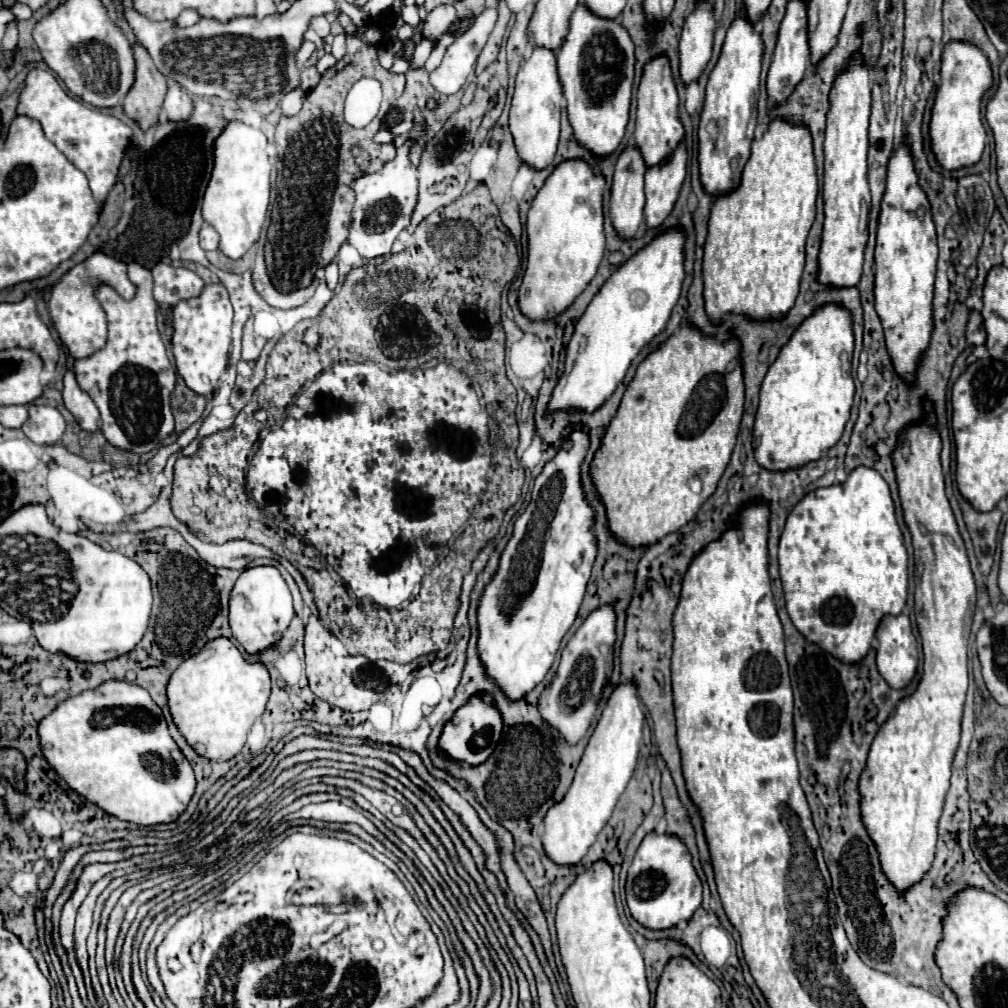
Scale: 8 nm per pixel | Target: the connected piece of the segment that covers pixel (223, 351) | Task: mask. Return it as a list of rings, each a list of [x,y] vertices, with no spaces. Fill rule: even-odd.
[[[208,284],[198,298],[182,300],[172,310],[172,352],[176,358],[178,374],[184,378],[186,386],[200,396],[210,394],[220,374],[228,366],[230,356],[230,328],[232,328],[232,304],[228,292],[222,284]]]

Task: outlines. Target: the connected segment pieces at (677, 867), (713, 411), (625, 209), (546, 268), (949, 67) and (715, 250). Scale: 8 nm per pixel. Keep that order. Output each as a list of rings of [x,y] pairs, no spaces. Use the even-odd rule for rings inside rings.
[[[650,832],[644,836],[628,870],[626,902],[634,920],[652,930],[670,928],[680,920],[690,920],[690,916],[698,910],[702,904],[702,882],[692,866],[688,848],[680,842],[680,838],[676,838],[676,834]]]
[[[682,322],[678,334],[672,334],[638,364],[636,376],[628,384],[620,408],[606,430],[602,448],[592,460],[590,474],[606,504],[608,526],[618,542],[630,546],[654,544],[694,520],[698,508],[714,494],[716,484],[730,462],[742,414],[744,380],[740,340],[732,336],[730,340],[720,342],[702,334],[702,330],[696,330],[690,322]],[[696,470],[706,470],[700,494],[692,494],[688,488],[688,480]]]
[[[636,146],[624,148],[618,156],[612,198],[610,198],[610,216],[612,224],[624,238],[634,238],[642,220],[644,220],[644,174],[648,166]]]
[[[564,160],[560,162],[554,172],[546,178],[544,186],[532,200],[530,212],[528,212],[528,266],[524,272],[524,280],[518,292],[520,310],[532,318],[532,320],[550,320],[562,314],[576,296],[588,286],[588,282],[594,278],[598,264],[602,260],[604,248],[606,248],[606,236],[604,236],[604,188],[606,178],[594,174],[592,166],[586,160]]]
[[[950,40],[944,46],[940,86],[936,90],[936,102],[930,120],[930,138],[932,138],[932,150],[936,154],[936,160],[946,170],[970,166],[980,160],[986,146],[986,130],[982,126],[980,104],[984,92],[988,92],[992,84],[994,84],[992,68],[982,48],[966,40]]]
[[[784,118],[770,120],[766,132],[752,142],[752,156],[742,170],[736,190],[716,196],[712,204],[702,268],[706,312],[712,322],[720,322],[738,310],[760,320],[784,318],[784,314],[788,314],[788,310],[794,306],[804,270],[804,246],[808,230],[814,222],[816,196],[818,178],[808,126],[792,124]]]

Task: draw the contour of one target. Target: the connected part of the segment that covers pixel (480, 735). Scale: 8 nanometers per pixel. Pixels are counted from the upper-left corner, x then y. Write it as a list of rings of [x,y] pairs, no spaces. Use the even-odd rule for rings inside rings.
[[[472,696],[468,704],[458,708],[454,718],[444,726],[444,732],[440,736],[440,748],[454,760],[478,766],[492,754],[492,750],[500,742],[502,726],[504,722],[500,718],[500,710],[496,708],[496,704],[486,702],[484,696]]]

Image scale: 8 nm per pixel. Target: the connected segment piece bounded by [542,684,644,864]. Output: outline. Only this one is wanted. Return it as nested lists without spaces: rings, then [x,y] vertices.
[[[620,684],[612,692],[602,718],[584,750],[584,756],[576,768],[574,782],[560,804],[554,804],[546,818],[546,832],[544,832],[544,850],[556,864],[578,864],[592,842],[596,840],[598,832],[610,820],[612,810],[624,792],[628,780],[632,778],[640,738],[642,738],[642,724],[644,712],[640,710],[640,698],[634,684]]]

